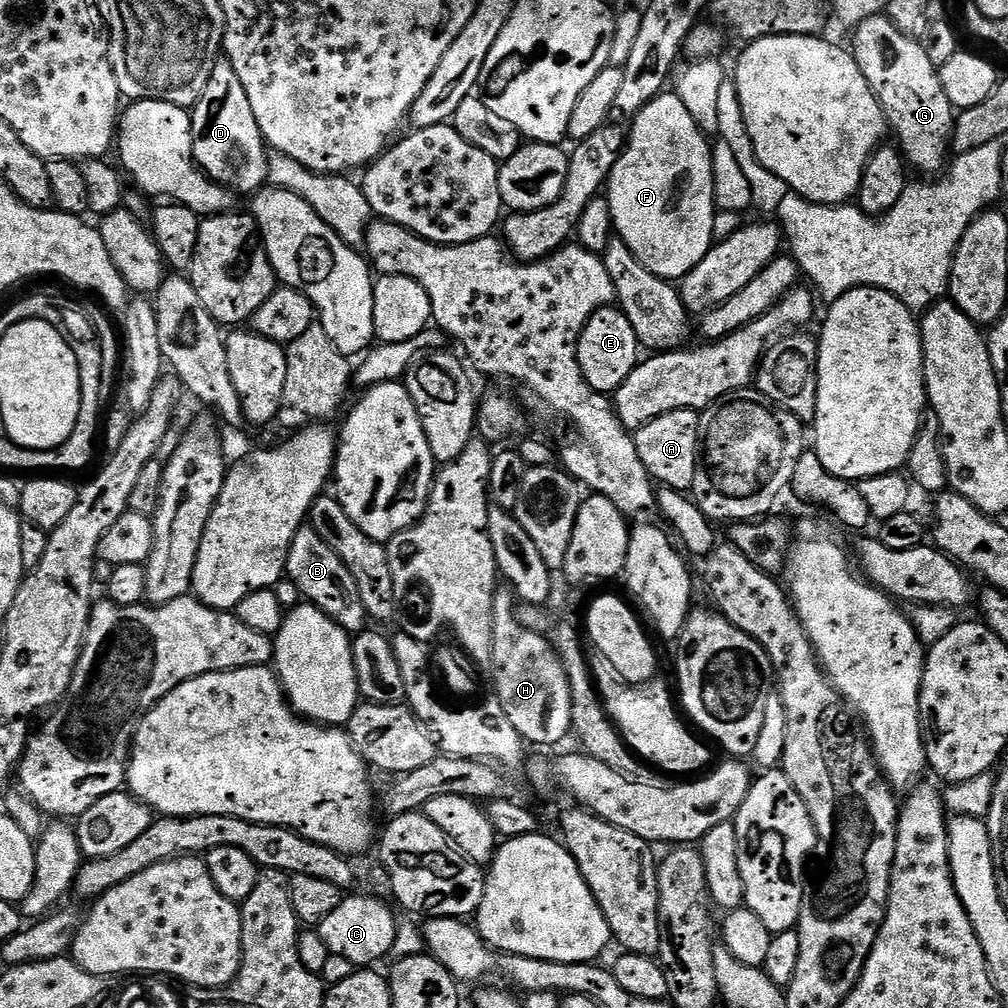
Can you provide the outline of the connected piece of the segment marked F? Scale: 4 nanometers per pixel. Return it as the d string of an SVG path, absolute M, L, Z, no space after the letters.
M668 90L659 96L655 96L645 108L636 116L636 120L632 123L632 132L628 135L628 145L624 148L624 153L618 158L618 162L614 166L614 170L610 174L606 185L606 195L610 202L612 210L612 227L615 235L619 239L624 240L634 255L648 267L654 274L658 274L663 280L669 282L679 282L690 274L690 270L694 270L694 266L698 266L698 262L702 262L702 258L706 258L706 254L711 250L716 232L716 216L718 217L718 209L716 207L716 195L714 194L714 166L712 165L714 153L708 145L709 137L700 128L699 122L691 116L690 110L682 102L682 98L675 91Z

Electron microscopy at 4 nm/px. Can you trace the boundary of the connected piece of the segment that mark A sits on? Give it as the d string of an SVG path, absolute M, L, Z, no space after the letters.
M683 408L670 414L662 414L635 429L634 435L638 458L642 458L642 466L646 466L653 481L665 488L687 493L694 482L696 459L700 456L700 412Z

